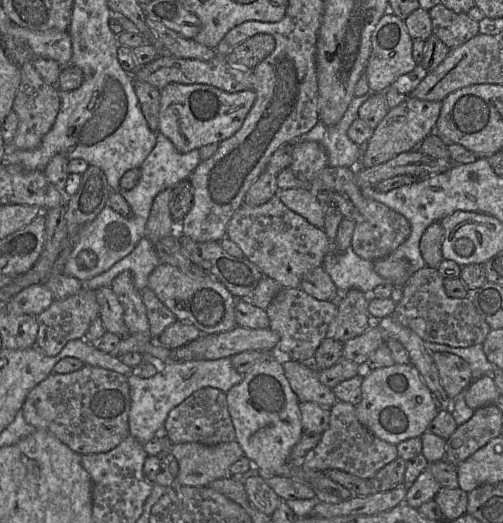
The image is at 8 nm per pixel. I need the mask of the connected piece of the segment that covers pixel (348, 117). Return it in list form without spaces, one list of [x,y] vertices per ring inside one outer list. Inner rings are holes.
[[[370,89],[359,97],[354,97],[344,113],[340,122],[327,126],[318,123],[298,140],[316,141],[322,144],[328,155],[329,167],[349,167],[355,169],[361,164],[362,152],[358,144],[348,137],[348,129],[352,122],[358,118],[360,106],[373,94]]]

